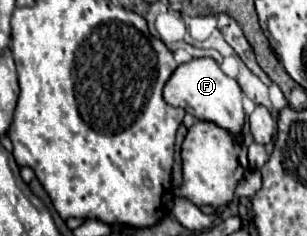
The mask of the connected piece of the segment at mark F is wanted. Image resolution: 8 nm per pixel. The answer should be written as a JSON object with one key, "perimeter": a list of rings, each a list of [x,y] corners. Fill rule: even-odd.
{"perimeter":[[[192,58],[190,62],[180,64],[164,86],[164,100],[170,106],[180,106],[198,120],[216,122],[222,128],[228,128],[232,134],[240,134],[244,124],[242,110],[242,90],[238,82],[226,76],[214,58]]]}

